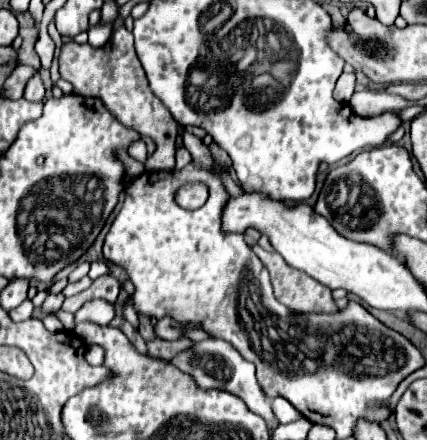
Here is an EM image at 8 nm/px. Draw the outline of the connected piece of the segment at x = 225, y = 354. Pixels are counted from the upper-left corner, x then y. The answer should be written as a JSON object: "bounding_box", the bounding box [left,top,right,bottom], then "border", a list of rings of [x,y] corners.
{"bounding_box":[170,338,274,422],"border":[[[210,338],[210,340],[202,340],[202,342],[196,342],[196,346],[188,352],[182,352],[178,356],[174,356],[170,360],[178,370],[190,374],[200,386],[204,388],[220,388],[220,390],[228,390],[232,394],[236,394],[238,398],[242,398],[246,402],[246,406],[262,416],[266,422],[272,422],[274,420],[274,412],[272,412],[272,404],[270,404],[270,398],[264,394],[264,390],[260,388],[258,380],[256,380],[256,374],[254,374],[254,366],[244,360],[228,342],[224,340],[218,340],[218,338]]]}

